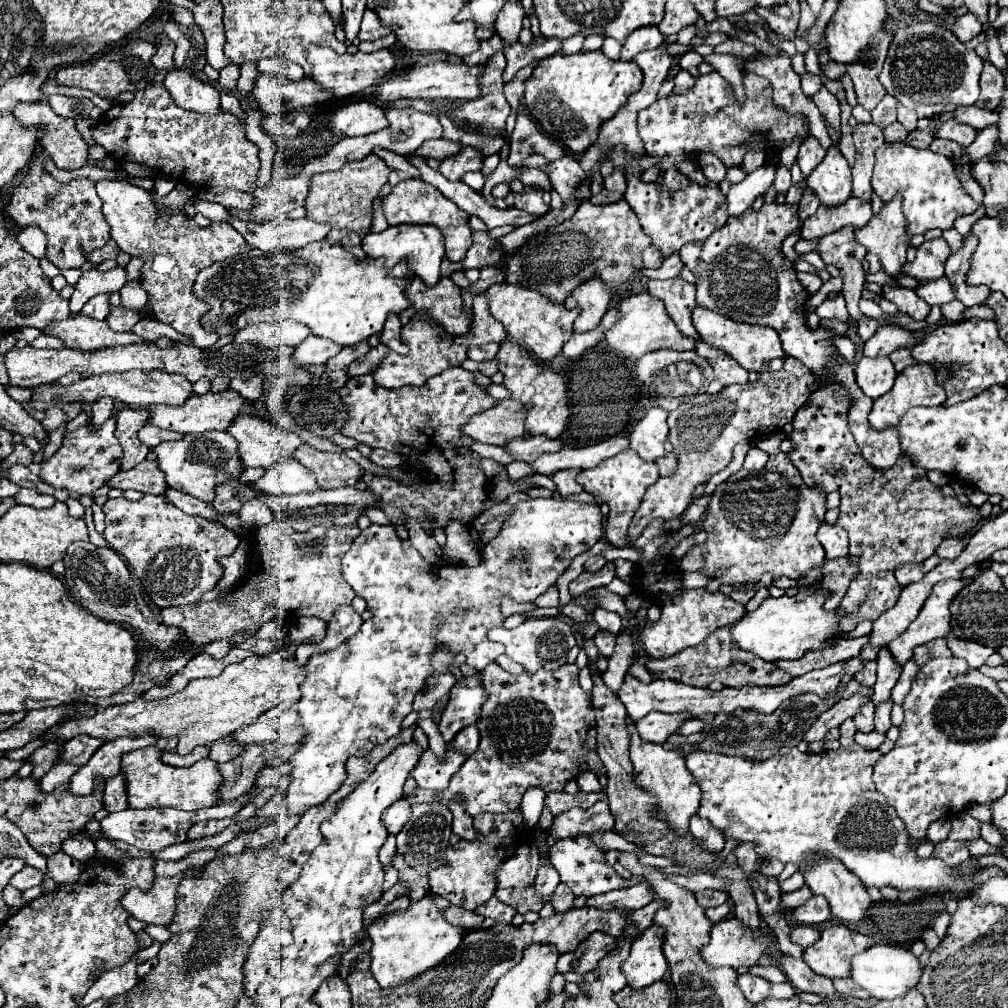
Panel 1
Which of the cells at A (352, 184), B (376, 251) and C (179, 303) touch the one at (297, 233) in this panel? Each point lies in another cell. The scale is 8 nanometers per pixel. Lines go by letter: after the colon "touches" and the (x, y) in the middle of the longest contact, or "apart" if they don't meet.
A: touches (322, 223)
B: apart
C: touches (240, 233)

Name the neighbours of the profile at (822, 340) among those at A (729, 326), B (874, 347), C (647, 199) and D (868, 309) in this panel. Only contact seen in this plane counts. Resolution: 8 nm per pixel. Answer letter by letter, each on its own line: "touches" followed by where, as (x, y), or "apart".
A: touches (746, 322)
B: apart
C: touches (707, 237)
D: apart

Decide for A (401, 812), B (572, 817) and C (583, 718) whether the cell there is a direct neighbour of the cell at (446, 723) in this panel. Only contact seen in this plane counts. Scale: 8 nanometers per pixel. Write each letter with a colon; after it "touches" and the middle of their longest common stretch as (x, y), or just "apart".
A: apart
B: apart
C: touches (485, 699)

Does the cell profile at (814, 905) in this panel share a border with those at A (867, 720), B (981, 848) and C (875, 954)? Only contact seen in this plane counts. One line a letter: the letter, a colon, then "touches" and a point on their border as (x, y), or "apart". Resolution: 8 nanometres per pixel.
A: apart
B: apart
C: apart

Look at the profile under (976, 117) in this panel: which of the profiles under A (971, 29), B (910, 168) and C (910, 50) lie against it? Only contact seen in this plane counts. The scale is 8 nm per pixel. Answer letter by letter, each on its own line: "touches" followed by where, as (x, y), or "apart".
A: apart
B: apart
C: touches (964, 105)

